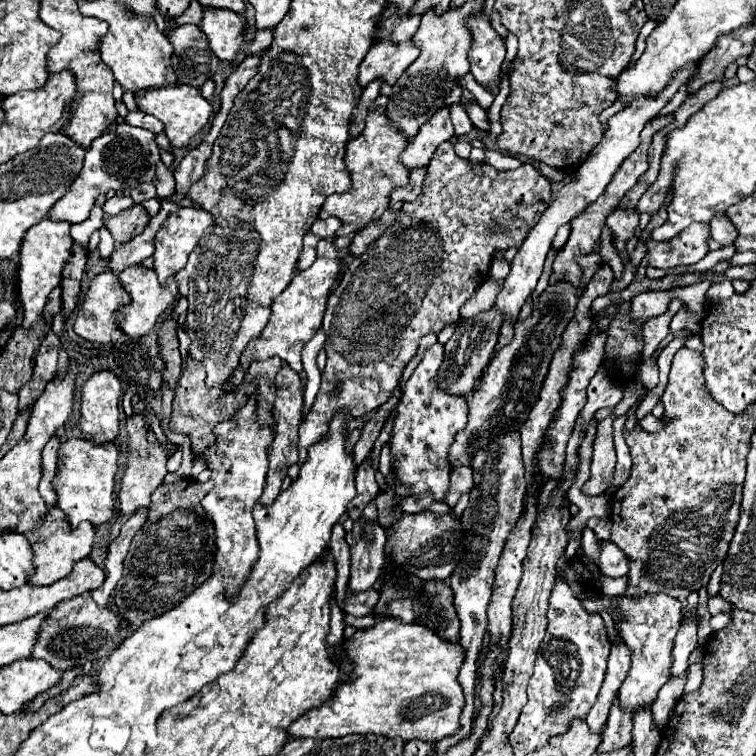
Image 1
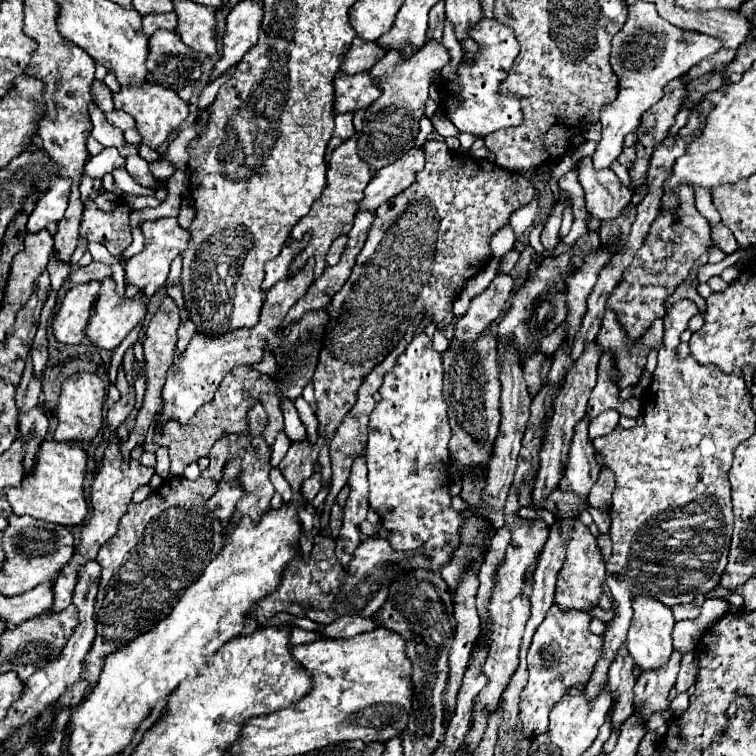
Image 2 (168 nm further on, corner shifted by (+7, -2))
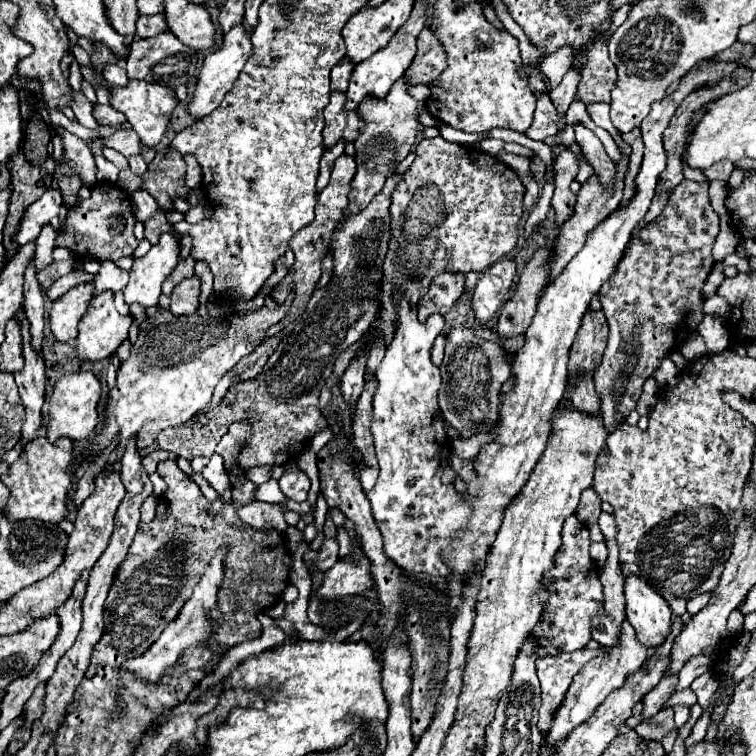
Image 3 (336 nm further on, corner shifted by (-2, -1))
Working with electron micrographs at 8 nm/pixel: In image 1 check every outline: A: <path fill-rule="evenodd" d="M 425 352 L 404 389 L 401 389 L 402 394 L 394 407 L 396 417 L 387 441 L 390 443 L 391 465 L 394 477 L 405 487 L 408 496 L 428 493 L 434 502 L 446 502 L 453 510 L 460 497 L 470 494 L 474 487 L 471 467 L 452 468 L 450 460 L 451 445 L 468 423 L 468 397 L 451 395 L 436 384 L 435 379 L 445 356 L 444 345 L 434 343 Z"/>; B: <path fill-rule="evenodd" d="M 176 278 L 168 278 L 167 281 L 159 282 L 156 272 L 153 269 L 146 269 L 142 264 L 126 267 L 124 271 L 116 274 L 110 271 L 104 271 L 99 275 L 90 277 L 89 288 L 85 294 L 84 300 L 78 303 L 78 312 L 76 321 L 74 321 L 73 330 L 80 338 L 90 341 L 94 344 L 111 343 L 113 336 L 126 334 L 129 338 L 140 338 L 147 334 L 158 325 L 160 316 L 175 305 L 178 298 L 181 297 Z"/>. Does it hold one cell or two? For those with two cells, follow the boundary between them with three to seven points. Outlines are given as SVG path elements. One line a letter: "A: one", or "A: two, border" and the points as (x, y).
A: two, border (453, 468), (450, 471), (450, 485), (445, 493), (444, 501)
B: two, border (117, 274), (121, 287), (128, 295), (128, 301), (115, 313), (114, 323), (121, 333)

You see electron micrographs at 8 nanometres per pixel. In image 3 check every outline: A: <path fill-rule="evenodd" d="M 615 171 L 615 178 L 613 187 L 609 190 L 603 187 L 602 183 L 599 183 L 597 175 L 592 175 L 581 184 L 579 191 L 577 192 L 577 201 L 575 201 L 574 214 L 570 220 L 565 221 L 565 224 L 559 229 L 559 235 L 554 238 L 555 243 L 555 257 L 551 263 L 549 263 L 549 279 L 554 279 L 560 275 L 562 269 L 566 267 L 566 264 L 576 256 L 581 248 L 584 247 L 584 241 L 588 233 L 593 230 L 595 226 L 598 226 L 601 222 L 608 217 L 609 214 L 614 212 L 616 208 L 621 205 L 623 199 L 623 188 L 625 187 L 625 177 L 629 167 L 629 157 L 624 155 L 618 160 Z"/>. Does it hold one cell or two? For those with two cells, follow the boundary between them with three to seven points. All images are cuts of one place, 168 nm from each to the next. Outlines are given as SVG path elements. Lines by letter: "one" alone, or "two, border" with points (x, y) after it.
A: one

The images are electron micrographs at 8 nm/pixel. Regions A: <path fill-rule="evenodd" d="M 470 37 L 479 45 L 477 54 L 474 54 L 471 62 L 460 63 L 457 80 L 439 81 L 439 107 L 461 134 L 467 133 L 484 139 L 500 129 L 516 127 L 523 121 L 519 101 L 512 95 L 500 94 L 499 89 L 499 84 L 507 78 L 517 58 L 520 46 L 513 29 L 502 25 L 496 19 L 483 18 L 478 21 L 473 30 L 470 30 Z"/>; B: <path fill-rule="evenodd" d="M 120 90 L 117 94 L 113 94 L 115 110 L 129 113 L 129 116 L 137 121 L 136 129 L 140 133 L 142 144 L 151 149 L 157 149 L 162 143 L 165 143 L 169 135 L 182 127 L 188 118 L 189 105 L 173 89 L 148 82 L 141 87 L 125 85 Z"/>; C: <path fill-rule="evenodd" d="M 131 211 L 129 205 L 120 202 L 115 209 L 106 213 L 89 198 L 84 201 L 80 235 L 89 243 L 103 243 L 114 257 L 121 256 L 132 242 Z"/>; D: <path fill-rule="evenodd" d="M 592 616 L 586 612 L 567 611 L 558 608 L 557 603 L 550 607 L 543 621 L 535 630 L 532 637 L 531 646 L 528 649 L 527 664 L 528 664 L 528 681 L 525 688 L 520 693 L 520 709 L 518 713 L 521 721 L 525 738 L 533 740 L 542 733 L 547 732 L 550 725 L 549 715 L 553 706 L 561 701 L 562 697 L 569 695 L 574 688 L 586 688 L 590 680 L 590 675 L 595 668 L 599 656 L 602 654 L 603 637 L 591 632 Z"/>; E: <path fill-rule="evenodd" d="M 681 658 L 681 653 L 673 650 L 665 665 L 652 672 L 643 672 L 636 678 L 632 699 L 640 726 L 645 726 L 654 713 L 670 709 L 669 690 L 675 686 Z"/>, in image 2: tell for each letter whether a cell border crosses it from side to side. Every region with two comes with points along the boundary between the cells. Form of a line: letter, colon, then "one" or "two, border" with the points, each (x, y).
A: one
B: one
C: one
D: one
E: one

